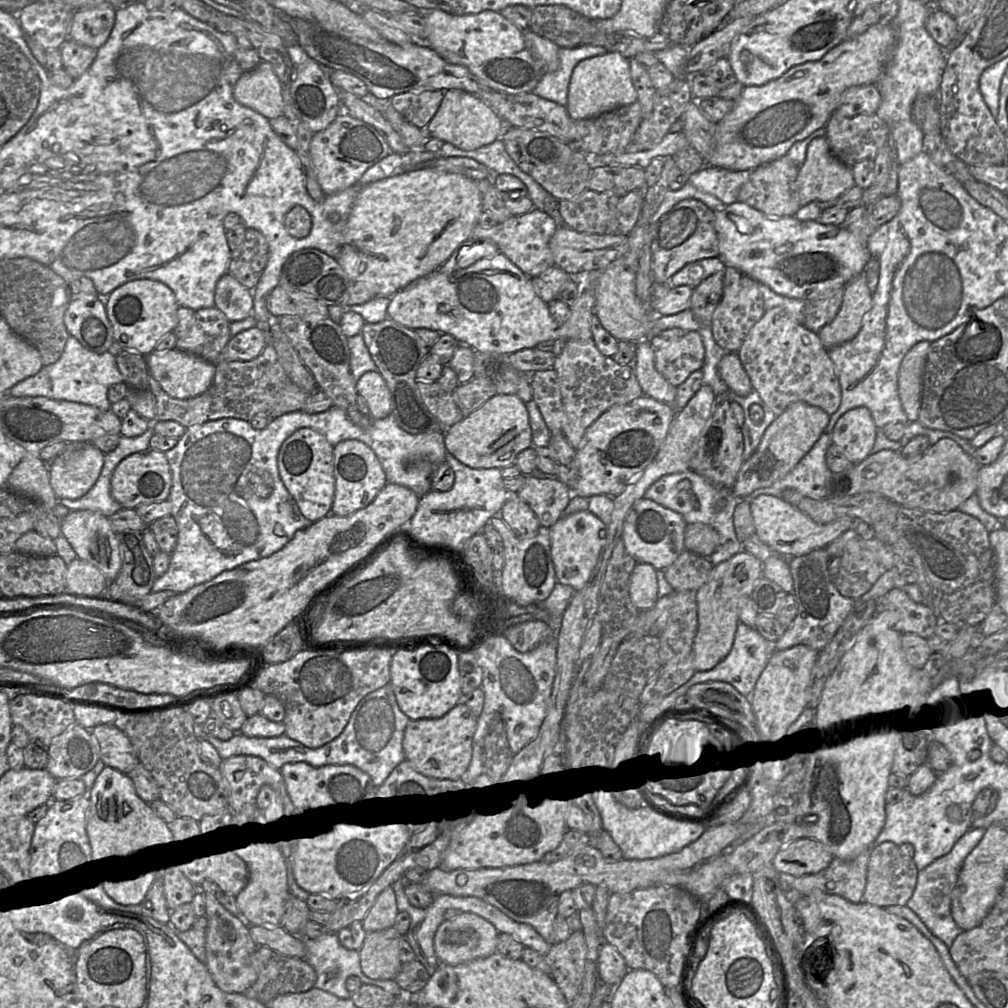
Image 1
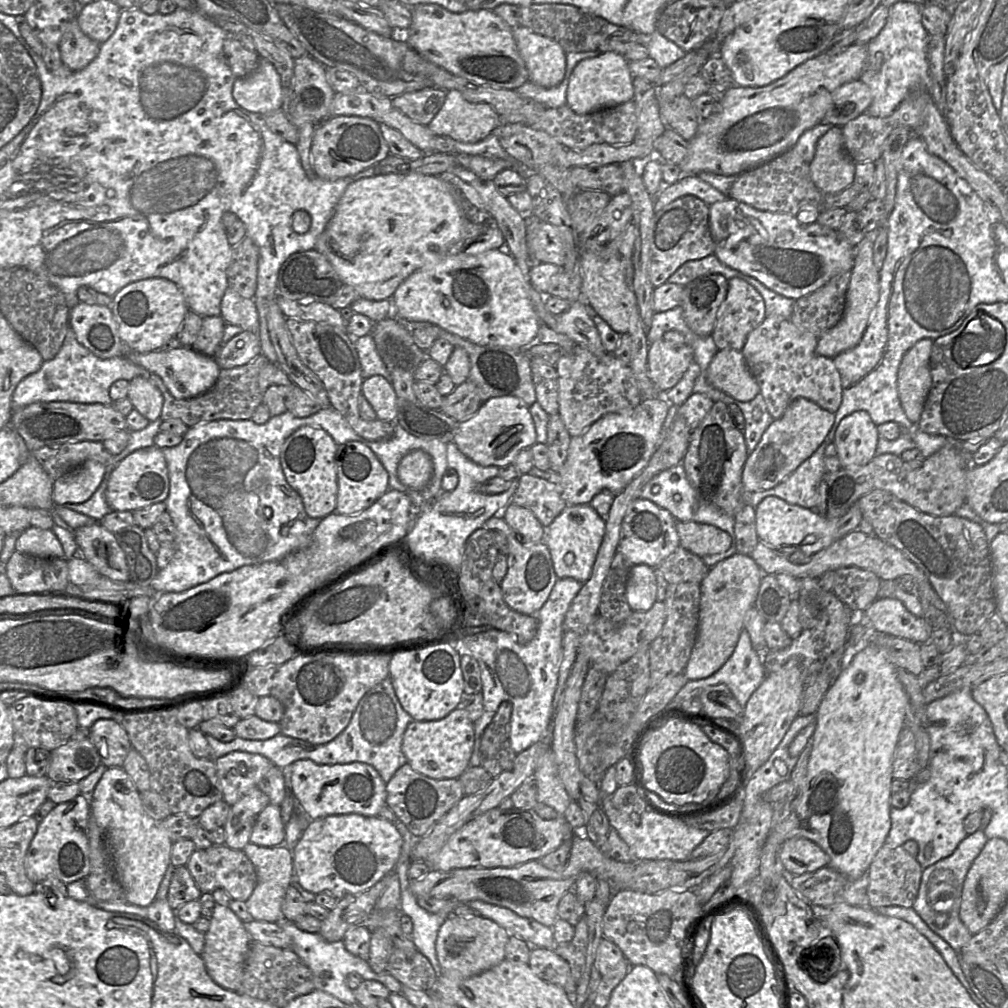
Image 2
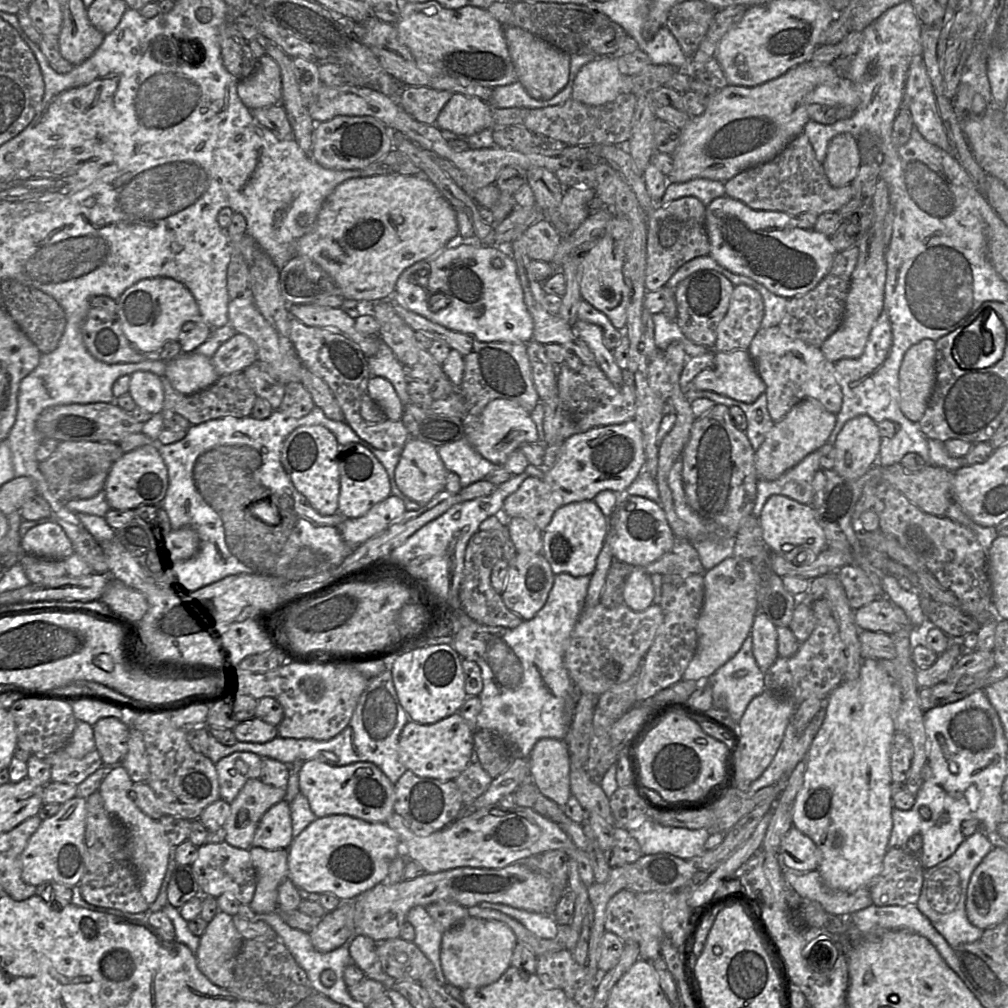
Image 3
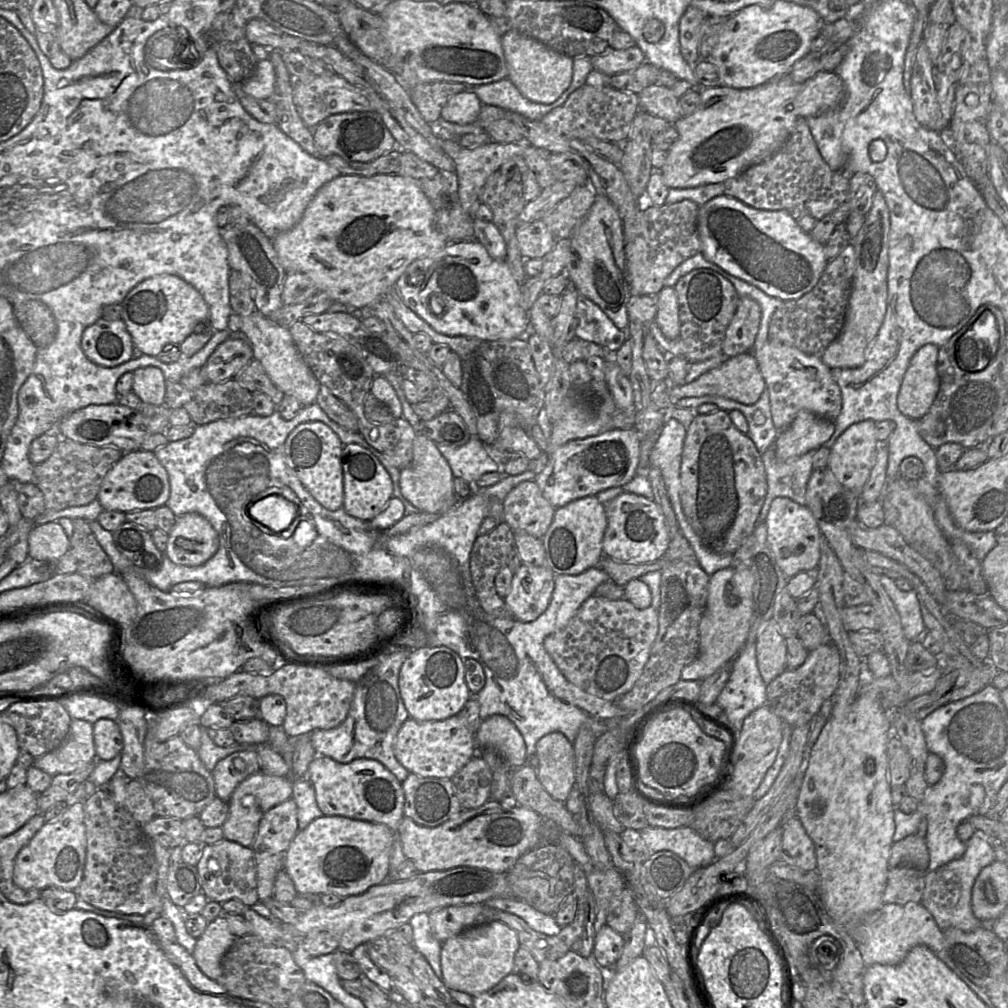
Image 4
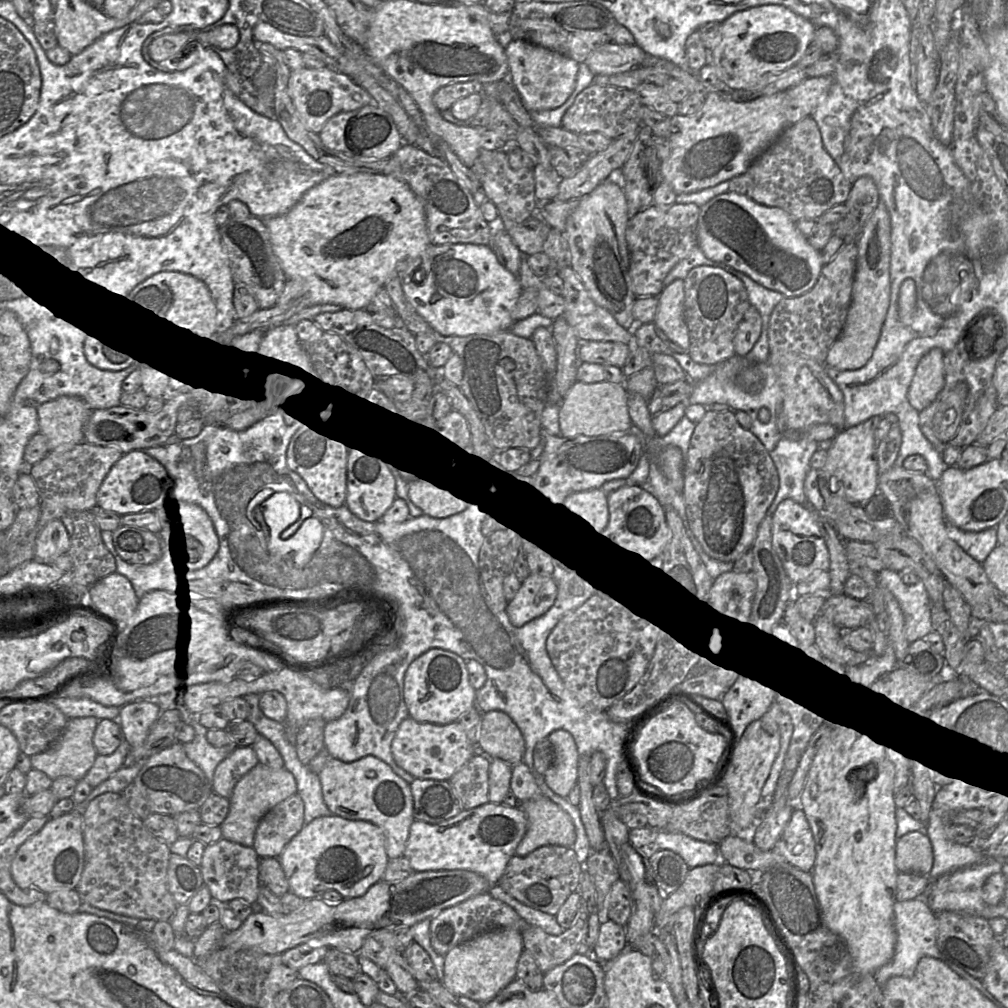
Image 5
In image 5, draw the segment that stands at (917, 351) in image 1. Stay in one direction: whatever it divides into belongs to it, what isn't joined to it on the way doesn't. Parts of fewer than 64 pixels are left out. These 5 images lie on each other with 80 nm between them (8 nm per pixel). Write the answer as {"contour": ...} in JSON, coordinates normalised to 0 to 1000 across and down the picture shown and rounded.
{"contour":[[[926,345],[912,358],[901,387],[901,398],[914,409],[930,394],[937,383],[937,349]]]}

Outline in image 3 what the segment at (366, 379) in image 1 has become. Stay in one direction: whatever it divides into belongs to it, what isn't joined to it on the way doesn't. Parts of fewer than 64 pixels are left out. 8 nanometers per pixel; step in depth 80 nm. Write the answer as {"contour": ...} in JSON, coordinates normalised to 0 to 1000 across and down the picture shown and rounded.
{"contour":[[[369,373],[365,378],[363,390],[380,407],[385,417],[398,418],[400,403],[390,382],[384,376]]]}

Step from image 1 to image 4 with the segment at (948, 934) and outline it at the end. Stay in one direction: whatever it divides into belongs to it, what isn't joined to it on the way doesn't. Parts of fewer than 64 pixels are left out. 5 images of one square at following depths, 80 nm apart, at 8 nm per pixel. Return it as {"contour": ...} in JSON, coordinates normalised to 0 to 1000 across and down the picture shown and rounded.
{"contour":[[[967,824],[957,836],[956,848],[927,864],[918,865],[918,881],[914,896],[924,906],[929,917],[937,924],[940,921],[949,921],[954,924],[964,924],[968,921],[984,923],[987,913],[972,914],[963,900],[963,887],[966,875],[975,861],[988,853],[988,846],[980,829]]]}

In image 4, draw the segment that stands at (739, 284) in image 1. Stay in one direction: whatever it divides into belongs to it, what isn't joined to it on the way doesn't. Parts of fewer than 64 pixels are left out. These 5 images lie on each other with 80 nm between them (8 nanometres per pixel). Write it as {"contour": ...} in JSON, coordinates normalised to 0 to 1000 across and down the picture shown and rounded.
{"contour":[[[734,295],[730,310],[721,324],[716,350],[727,354],[745,349],[755,319],[754,303],[746,296]]]}

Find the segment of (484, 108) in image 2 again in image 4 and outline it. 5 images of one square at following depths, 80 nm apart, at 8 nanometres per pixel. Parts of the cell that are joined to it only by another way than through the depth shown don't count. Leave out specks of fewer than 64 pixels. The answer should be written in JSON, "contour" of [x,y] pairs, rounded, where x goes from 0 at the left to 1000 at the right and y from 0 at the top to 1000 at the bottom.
{"contour":[[[461,89],[449,94],[438,107],[438,117],[441,120],[454,123],[469,123],[479,103],[473,94],[466,89]]]}

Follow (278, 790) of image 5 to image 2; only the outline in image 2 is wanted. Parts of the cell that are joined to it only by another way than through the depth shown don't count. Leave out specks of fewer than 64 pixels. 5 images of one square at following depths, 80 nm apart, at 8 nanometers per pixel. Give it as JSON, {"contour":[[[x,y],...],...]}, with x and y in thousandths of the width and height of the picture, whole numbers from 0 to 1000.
{"contour":[[[254,780],[229,799],[221,819],[222,837],[230,842],[241,843],[247,835],[256,808],[267,798],[266,790]]]}

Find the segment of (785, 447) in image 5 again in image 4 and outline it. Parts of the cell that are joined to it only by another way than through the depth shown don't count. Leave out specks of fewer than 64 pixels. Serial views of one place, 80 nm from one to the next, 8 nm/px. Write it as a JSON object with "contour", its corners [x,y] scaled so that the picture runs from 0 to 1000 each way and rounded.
{"contour":[[[768,441],[756,450],[762,486],[753,518],[760,516],[765,499],[771,493],[782,493],[794,501],[801,501],[800,484],[808,466],[807,453],[810,447],[805,446],[779,458],[770,454]]]}

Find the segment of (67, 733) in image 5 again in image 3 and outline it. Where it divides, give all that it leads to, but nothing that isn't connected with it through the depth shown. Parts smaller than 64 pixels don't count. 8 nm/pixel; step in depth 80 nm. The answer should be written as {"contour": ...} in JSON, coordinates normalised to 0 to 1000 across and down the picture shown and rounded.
{"contour":[[[76,715],[73,726],[66,738],[62,743],[43,751],[51,760],[69,751],[81,752],[93,743],[95,741],[92,720],[82,715]]]}

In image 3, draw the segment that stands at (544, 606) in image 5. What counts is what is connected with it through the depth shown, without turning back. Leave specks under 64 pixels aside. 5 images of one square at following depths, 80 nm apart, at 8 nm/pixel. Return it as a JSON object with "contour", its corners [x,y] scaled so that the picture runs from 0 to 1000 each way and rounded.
{"contour":[[[513,547],[504,559],[498,594],[518,615],[526,615],[541,600],[551,569],[538,549]]]}

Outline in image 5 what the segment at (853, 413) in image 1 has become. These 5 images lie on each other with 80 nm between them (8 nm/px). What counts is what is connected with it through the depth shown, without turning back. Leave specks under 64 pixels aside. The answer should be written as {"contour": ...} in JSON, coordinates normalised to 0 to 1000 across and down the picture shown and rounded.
{"contour":[[[862,416],[832,428],[820,447],[820,456],[816,467],[828,476],[831,486],[835,485],[836,493],[845,501],[856,503],[871,489],[869,441],[866,418]]]}

